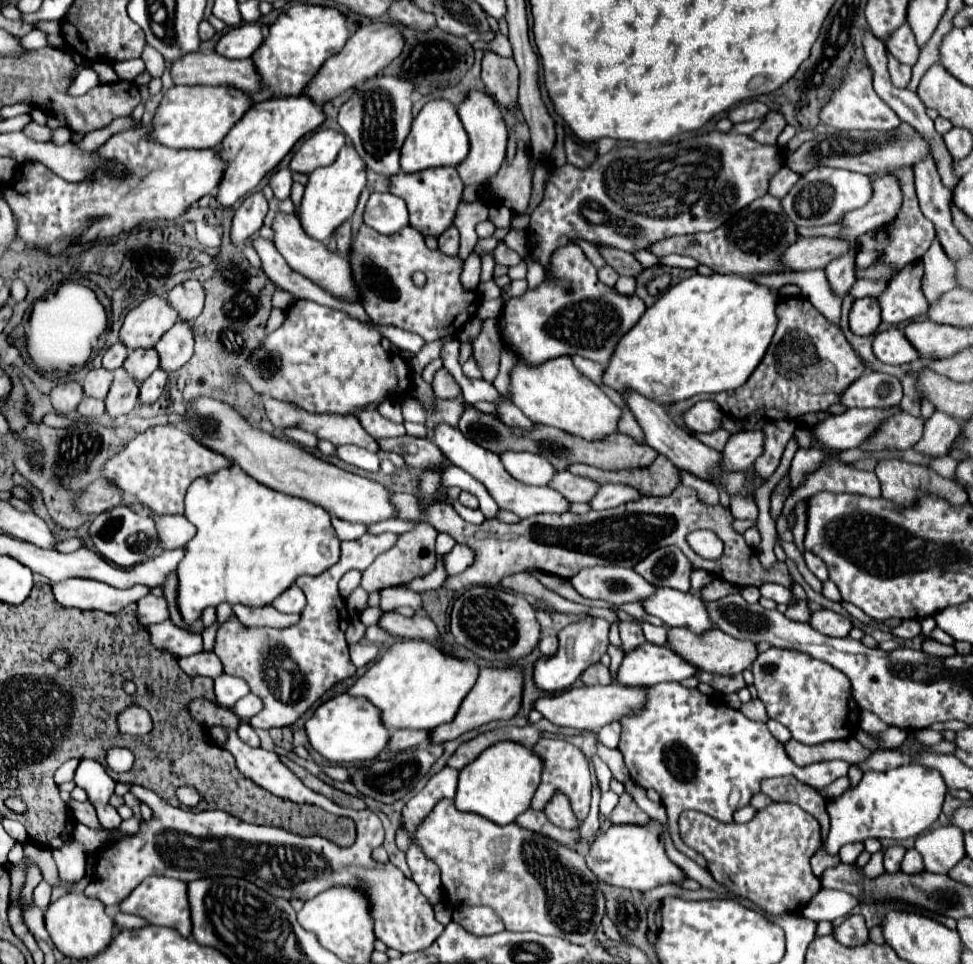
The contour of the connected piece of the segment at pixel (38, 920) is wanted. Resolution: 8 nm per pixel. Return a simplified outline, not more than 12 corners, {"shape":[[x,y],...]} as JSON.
{"shape":[[26,905],[24,922],[36,941],[50,943],[44,927],[44,911]]}

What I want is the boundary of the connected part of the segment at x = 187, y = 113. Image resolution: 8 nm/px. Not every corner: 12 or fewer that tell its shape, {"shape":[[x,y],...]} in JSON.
{"shape":[[230,85],[172,87],[152,139],[214,149],[252,105]]}

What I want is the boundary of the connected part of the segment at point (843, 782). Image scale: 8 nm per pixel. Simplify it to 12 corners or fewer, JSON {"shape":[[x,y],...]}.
{"shape":[[848,777],[836,779],[828,789],[816,789],[824,799],[848,789]]}

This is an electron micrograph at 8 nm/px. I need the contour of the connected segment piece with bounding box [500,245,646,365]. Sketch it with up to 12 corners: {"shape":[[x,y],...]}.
{"shape":[[578,245],[510,299],[504,343],[528,363],[606,365],[646,311],[596,277]]}

